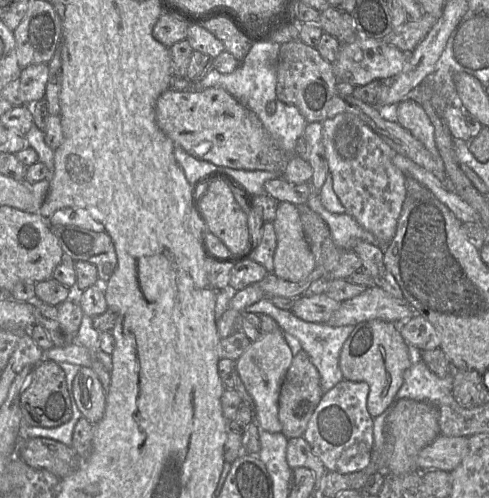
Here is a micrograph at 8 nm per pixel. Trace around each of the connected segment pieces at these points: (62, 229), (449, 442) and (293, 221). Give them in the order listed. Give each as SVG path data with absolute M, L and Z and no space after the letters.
M50 225L65 255L74 261L94 264L99 283L106 283L117 266L114 243L107 232L95 232L75 225Z
M440 434L430 445L423 448L416 458L416 469L451 472L467 455L468 437L450 437Z
M279 202L272 223L277 236L273 273L291 282L305 279L315 269L316 262L305 238L297 205Z

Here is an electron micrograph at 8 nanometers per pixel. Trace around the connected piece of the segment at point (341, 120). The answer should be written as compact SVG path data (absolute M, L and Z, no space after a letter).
M341 113L325 120L322 129L335 194L346 213L385 247L396 234L407 196L407 177L393 164L393 149L367 124L350 113Z

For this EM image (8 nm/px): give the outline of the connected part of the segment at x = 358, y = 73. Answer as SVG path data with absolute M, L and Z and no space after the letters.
M357 36L348 43L342 43L337 59L333 63L333 72L338 82L346 82L354 87L378 80L390 81L403 70L408 56L407 53L385 41Z

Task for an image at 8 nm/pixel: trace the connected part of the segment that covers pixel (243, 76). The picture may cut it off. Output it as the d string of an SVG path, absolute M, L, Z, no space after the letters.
M264 37L254 39L251 49L239 63L237 69L230 74L222 74L212 68L201 80L191 81L191 90L201 90L209 87L219 87L226 90L244 106L252 110L259 119L267 117L266 99L274 99L277 84L277 60L280 44Z

